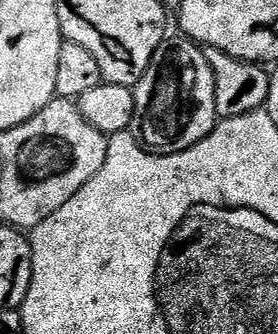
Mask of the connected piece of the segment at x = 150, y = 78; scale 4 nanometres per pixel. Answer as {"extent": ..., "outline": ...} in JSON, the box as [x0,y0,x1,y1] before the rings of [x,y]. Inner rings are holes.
{"extent":[133,38,217,154],"outline":[[[167,38],[157,46],[149,70],[145,70],[133,89],[138,135],[156,154],[189,150],[205,139],[217,123],[215,83],[207,53],[194,40],[178,39]]]}

